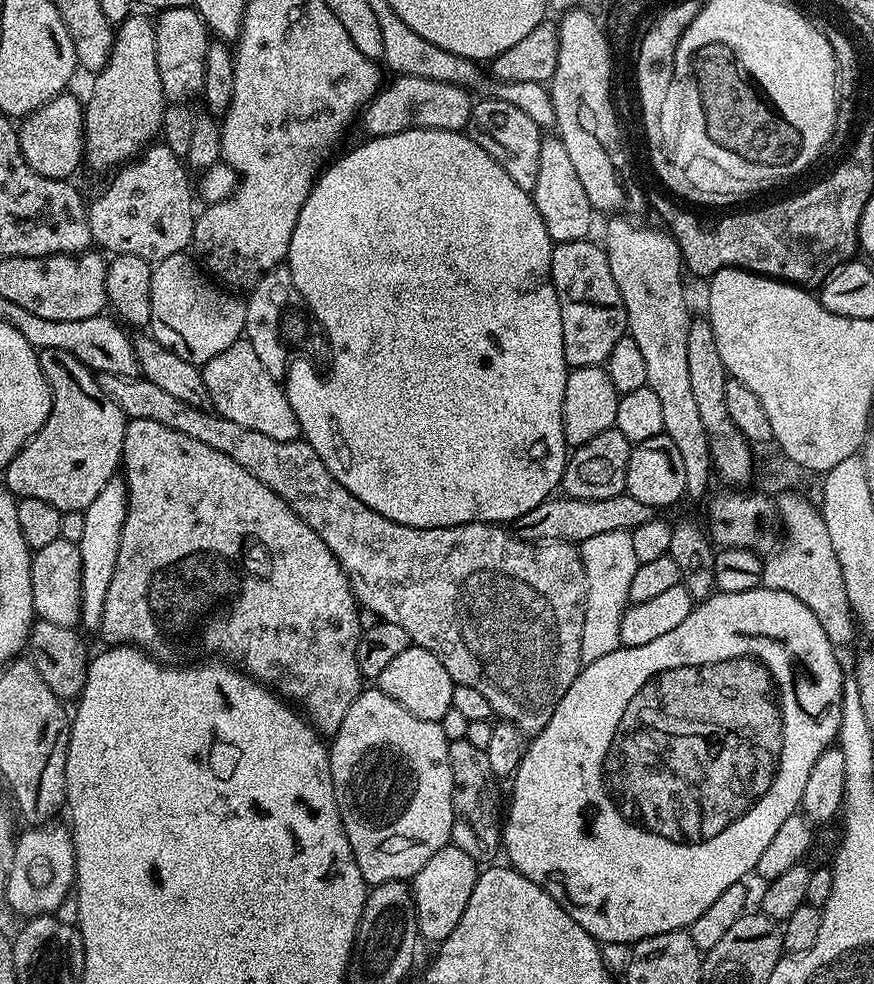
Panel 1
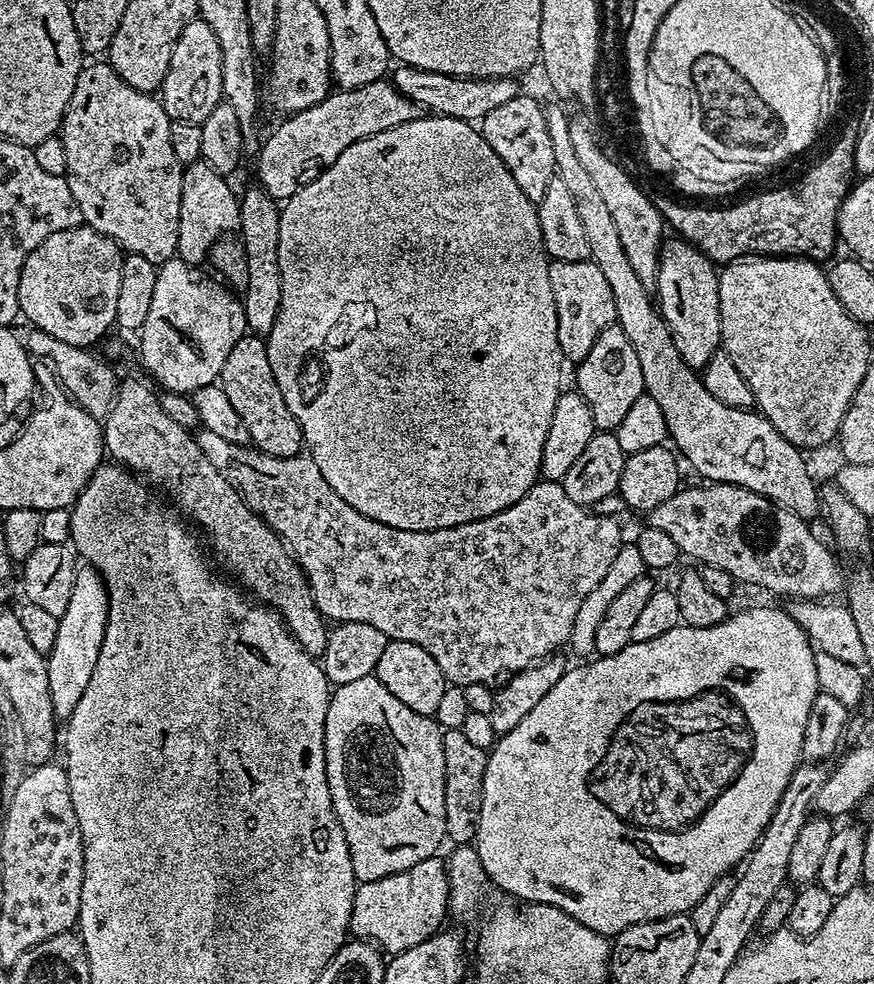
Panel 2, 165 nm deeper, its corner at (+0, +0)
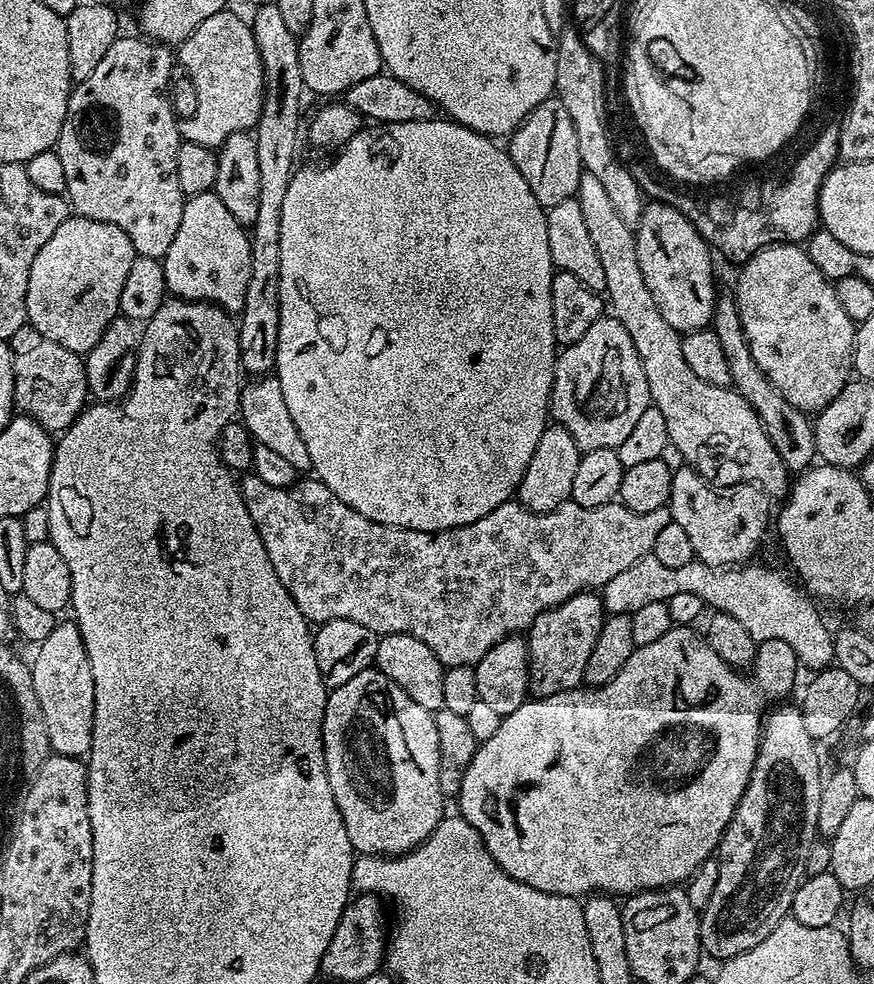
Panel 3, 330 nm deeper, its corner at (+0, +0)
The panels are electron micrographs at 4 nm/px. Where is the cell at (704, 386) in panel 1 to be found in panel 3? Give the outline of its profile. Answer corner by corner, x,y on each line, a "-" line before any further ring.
657,200
645,203
642,218
636,224
634,231
638,266
642,270
646,290
654,294
654,302
658,302
658,310
662,310
662,318
666,318
666,322
670,322
670,326
674,326
674,330
681,334
697,332
699,328
709,327
716,309
718,293
712,285
714,252
708,241
700,237
700,231
682,213
674,210
674,206
666,206

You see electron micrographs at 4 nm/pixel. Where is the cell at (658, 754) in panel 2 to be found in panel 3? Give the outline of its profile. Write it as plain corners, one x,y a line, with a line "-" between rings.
673,626
666,630
666,634
662,634
662,638
650,642
650,646
636,647
630,658
626,658
626,666
622,666
622,670
618,670
618,674
614,674
614,678
602,686
581,686
558,694
525,700
522,706
518,706
518,710
514,710
514,714
501,719
494,738
483,741
477,747
466,770
466,778
462,778
458,812
466,822
470,822
470,826
474,826
474,830
478,830
480,840
488,847
494,862
498,862
500,869
510,874
510,878
526,882
526,886
534,886
534,890
559,896
584,898
592,893
627,898
649,888
683,885
689,876
696,873
698,866
702,866
702,862
709,860
719,849
722,834
754,770
754,762
760,749
762,713
765,711
764,692
772,700
786,695
796,680
798,661
785,644
776,642
771,645
772,656
780,660
780,668
772,668
771,654
765,652
765,647
757,647
754,661
756,685
737,669
722,662
722,658
718,658
718,654
710,650
699,631
692,631
696,630
688,626

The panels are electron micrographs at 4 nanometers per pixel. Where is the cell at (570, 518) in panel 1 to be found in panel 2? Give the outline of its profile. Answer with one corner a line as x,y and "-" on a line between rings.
705,483
705,488
688,488
681,487
680,491
676,492
670,498
666,498
666,502
662,502
662,506
654,506
654,510
650,510
646,514
647,527
654,530
663,530
665,534
670,534
670,538
677,544
678,550
685,556
689,556
692,560
701,560
701,565
709,568
717,568
718,570
726,570
731,574
741,585
753,584
756,588
765,588
768,592
773,592
776,596
784,596
783,598
795,598
798,600
818,600
832,598
836,592
843,589
844,572
837,558
837,555
812,533
812,524
809,521
799,517
798,514
792,513
788,509
784,509
782,505
775,504
770,498
763,496
760,493
755,493
754,490
744,489
740,485

